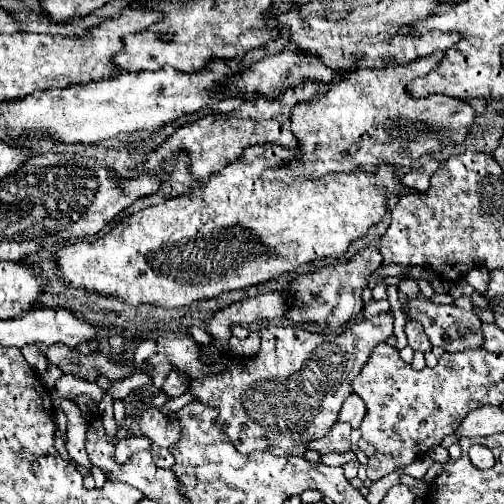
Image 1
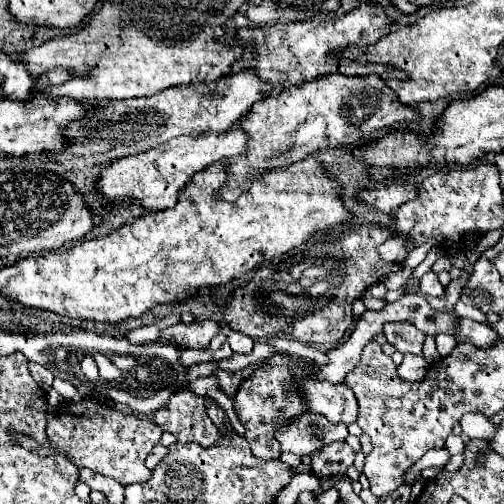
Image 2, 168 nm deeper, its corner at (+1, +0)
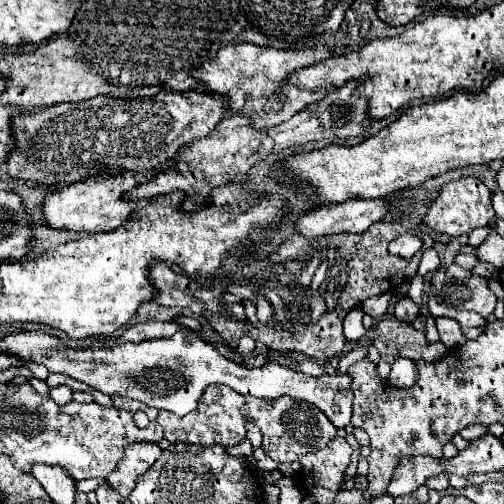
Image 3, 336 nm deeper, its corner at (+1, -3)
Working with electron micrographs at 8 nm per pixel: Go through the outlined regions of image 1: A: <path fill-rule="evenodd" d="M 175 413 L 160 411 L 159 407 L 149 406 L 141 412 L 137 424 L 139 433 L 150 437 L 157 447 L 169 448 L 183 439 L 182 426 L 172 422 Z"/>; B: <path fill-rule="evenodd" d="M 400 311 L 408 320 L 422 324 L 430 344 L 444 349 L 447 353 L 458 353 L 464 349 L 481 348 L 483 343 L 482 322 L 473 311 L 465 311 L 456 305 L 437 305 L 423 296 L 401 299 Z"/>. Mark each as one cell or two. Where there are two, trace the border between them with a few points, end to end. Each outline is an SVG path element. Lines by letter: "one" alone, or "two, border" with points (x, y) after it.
A: one
B: one

